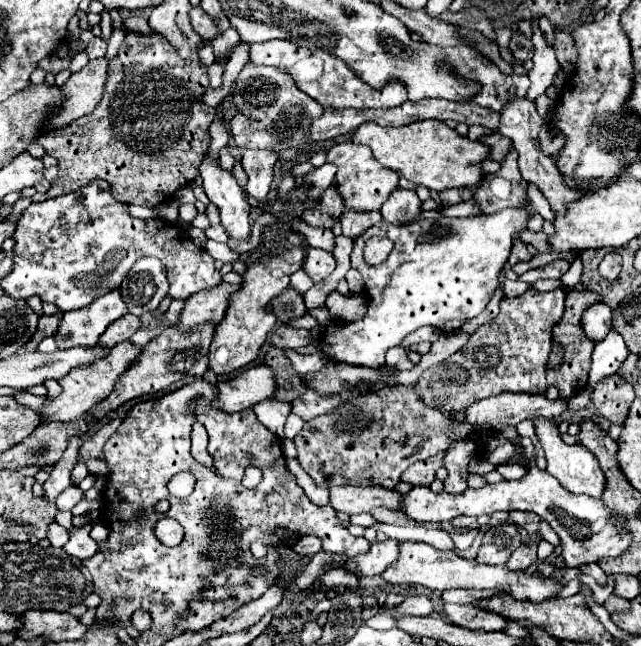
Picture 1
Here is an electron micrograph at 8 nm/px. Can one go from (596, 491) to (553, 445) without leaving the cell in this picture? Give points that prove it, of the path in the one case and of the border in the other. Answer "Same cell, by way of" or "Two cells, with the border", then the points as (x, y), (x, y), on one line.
Same cell, by way of (569, 479)

